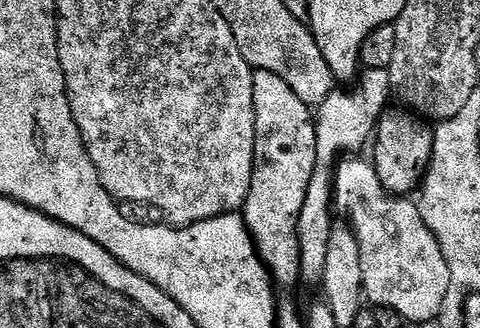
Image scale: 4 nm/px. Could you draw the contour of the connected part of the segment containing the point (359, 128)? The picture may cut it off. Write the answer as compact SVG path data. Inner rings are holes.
M374 69L372 79L357 78L347 89L333 89L315 112L318 157L310 189L300 214L300 273L303 282L319 284L324 277L326 249L330 249L330 233L334 226L334 171L338 160L349 153L360 153L364 142L375 132L380 114L389 106L392 82L387 71ZM344 90L344 91L340 91ZM389 99L389 100L388 100Z

